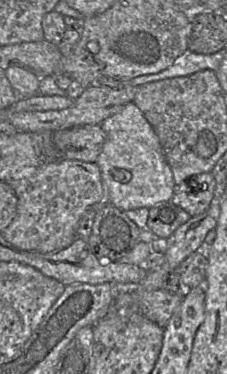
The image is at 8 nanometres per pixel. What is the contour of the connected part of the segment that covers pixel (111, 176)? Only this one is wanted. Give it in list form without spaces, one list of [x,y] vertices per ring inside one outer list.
[[[128,103],[100,125],[106,140],[96,164],[108,203],[126,212],[170,202],[175,192],[173,173],[157,134],[135,103]]]

